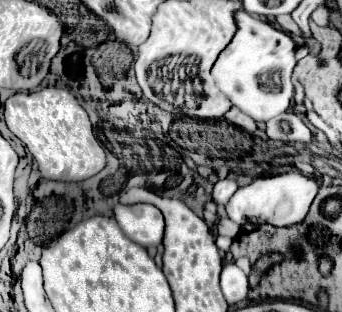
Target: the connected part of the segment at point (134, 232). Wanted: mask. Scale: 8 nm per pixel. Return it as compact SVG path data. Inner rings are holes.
M115 204L115 220L121 230L137 244L149 248L159 246L163 240L163 214L151 204L123 206Z

